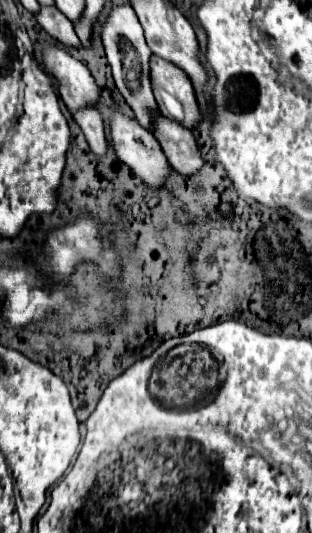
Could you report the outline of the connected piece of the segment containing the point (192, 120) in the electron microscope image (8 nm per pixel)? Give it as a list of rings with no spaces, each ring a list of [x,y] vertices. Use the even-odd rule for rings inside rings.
[[[152,56],[152,74],[150,76],[152,76],[154,96],[158,100],[162,114],[170,116],[164,106],[164,100],[162,100],[162,94],[168,92],[184,106],[186,116],[180,124],[184,124],[184,128],[188,128],[188,130],[194,130],[200,124],[200,108],[198,108],[194,88],[190,84],[188,76],[178,66],[162,60],[160,56]]]

